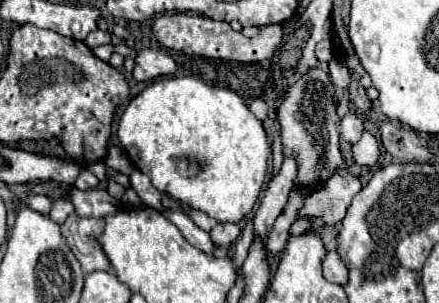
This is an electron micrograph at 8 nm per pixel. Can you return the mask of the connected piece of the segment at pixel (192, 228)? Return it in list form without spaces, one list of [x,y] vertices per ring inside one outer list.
[[[173,209],[163,211],[163,215],[165,215],[173,225],[177,225],[177,229],[181,231],[181,235],[183,235],[191,245],[195,245],[197,249],[201,249],[201,251],[205,251],[205,253],[211,253],[211,251],[213,251],[213,241],[211,241],[211,237],[209,237],[209,233],[203,231],[203,229],[199,229],[199,227],[189,219],[189,215],[185,215],[183,211],[173,211]]]

